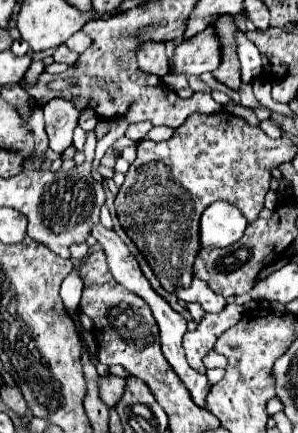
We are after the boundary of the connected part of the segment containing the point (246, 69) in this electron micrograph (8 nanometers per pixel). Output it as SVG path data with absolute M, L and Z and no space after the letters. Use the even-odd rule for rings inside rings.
M238 31L236 39L238 39L238 57L242 63L242 83L254 83L260 77L260 69L262 69L260 51L252 41L246 39L242 31Z

